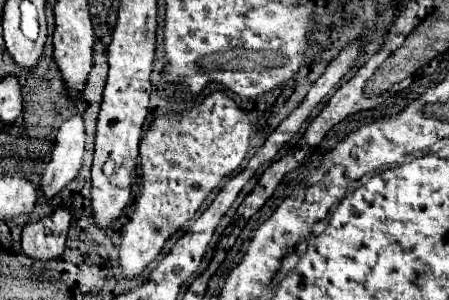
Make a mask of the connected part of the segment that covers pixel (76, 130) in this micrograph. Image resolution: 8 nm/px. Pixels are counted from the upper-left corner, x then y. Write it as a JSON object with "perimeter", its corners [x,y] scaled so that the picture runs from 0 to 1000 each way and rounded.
{"perimeter":[[[187,387],[147,393],[129,433],[116,533],[94,580],[94,640],[102,660],[129,647],[178,567],[187,520]]]}

